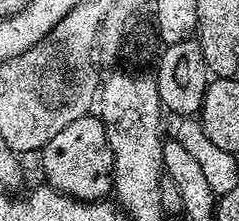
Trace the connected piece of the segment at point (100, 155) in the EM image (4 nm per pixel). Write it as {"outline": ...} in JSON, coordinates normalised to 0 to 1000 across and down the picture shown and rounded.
{"outline":[[[360,525],[272,570],[176,670],[180,787],[192,837],[247,860],[326,914],[406,914],[469,873],[473,670],[439,615],[427,543]]]}

